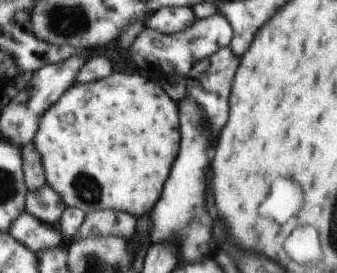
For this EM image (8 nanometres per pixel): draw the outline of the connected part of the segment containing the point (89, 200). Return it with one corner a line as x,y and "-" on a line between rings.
113,72
108,78
90,82
90,84
76,82
69,90
66,90
65,94
62,94
62,97
53,106
50,106
49,110
46,110
39,122
40,129
31,144
41,157
47,186
50,186
60,196
67,207
82,210
85,214
114,208
114,210
126,210
134,216
142,216
144,212
152,210
152,206
156,204
156,200
162,192
162,184
164,184
166,176
170,174
170,166
178,154
178,142
180,142
176,102
170,100
170,96
158,84
154,84
152,80
148,80
140,74
128,74
128,72

